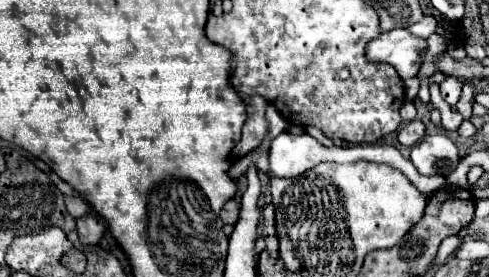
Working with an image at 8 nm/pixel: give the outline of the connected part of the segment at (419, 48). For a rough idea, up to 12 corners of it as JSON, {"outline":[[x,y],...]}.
{"outline":[[407,29],[381,33],[367,59],[389,63],[401,79],[419,73],[427,41]]}

